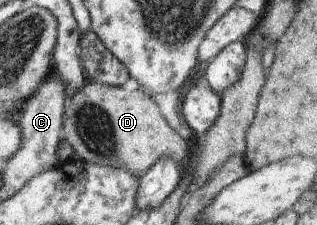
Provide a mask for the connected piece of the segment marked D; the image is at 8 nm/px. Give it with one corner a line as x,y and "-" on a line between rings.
93,80
83,83
73,97
64,100
62,133
79,159
127,170
136,178
162,156
174,160
181,170
192,145
169,126
147,91
129,91

